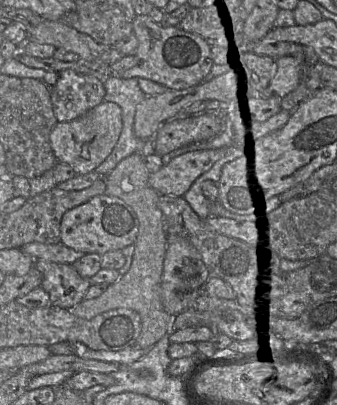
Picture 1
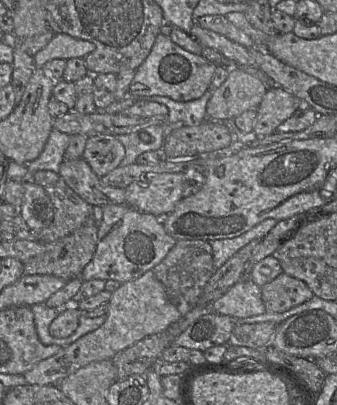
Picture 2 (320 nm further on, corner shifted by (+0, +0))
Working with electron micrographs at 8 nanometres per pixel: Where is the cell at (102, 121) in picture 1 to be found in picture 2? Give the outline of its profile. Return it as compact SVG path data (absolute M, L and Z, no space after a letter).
M109 134L89 136L82 155L98 177L119 167L124 156L124 146L116 136Z

